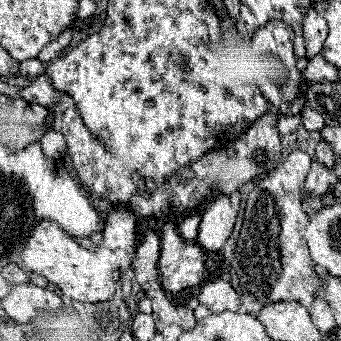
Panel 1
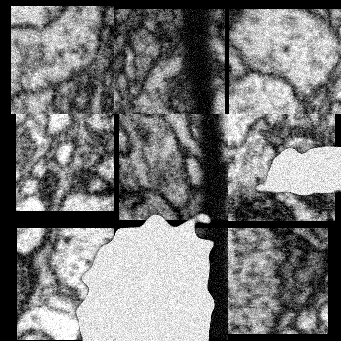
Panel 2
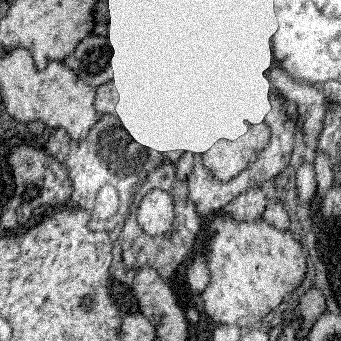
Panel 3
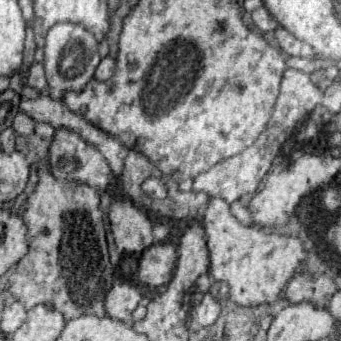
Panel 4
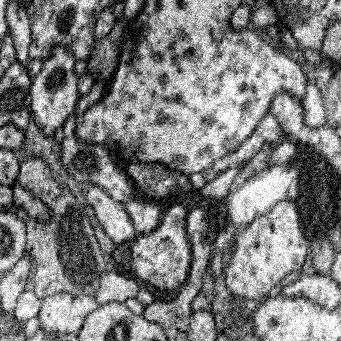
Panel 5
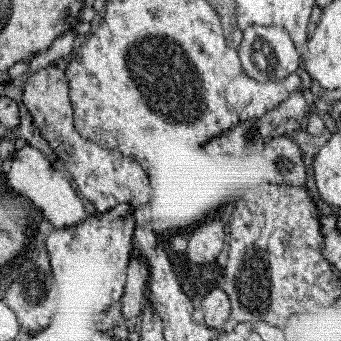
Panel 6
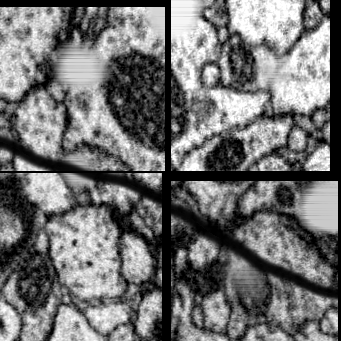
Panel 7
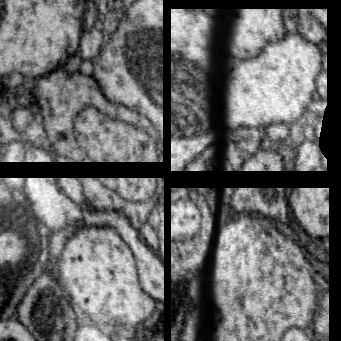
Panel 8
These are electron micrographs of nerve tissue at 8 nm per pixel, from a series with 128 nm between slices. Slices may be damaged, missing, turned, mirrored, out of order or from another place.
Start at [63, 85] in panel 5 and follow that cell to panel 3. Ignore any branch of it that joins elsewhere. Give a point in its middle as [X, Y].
[94, 62]

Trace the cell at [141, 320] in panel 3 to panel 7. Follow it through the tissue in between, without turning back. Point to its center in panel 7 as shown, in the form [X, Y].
[217, 310]

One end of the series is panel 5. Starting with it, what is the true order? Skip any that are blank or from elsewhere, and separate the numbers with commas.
5, 1, 4, 6, 7, 8, 3, 2

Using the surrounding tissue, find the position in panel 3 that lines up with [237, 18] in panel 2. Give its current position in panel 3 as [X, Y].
[73, 17]

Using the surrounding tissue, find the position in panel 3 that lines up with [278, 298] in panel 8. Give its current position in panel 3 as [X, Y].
[17, 283]

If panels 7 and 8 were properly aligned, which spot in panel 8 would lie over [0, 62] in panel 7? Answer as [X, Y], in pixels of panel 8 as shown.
[23, 29]

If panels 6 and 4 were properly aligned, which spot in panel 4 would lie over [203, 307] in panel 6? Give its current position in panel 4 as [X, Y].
[137, 307]

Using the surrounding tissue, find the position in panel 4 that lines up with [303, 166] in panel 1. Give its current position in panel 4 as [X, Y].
[31, 169]

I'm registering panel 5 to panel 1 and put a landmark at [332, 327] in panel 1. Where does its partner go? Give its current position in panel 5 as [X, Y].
[14, 325]

